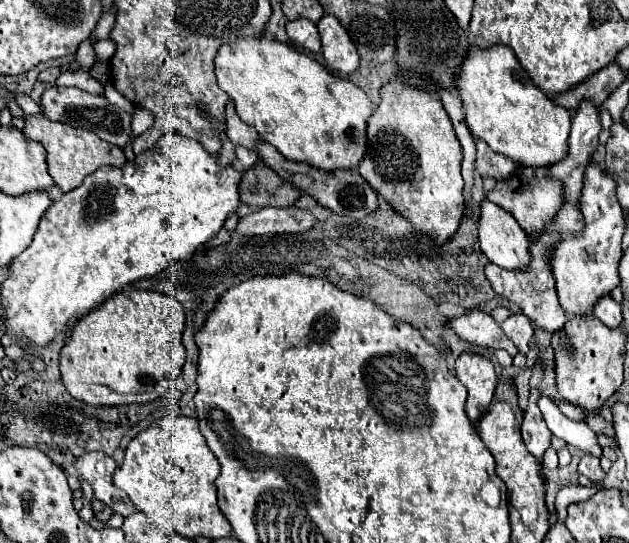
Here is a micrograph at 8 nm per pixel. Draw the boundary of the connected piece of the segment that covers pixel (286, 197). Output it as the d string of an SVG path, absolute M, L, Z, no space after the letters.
M258 159L252 169L242 173L238 193L240 201L254 209L292 207L302 195L298 189L294 191L294 185L280 179L262 159Z

